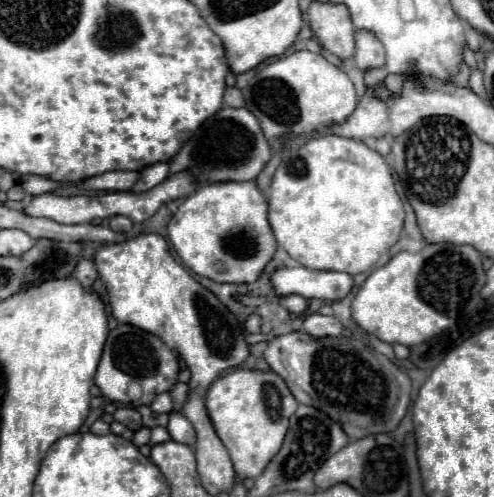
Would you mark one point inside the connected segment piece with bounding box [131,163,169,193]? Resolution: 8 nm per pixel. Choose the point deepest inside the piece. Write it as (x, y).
(151, 177)

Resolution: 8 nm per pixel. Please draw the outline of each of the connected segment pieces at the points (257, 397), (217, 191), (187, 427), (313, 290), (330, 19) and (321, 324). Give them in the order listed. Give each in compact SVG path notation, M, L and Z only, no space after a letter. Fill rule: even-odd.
M237 369L229 375L219 377L209 387L205 395L205 407L217 437L229 451L235 473L241 479L247 479L261 475L263 467L267 467L275 451L279 451L289 427L289 417L297 409L297 401L279 375L271 371L263 373Z
M251 181L251 183L215 183L215 185L207 185L207 187L199 187L194 193L171 201L166 204L170 211L173 213L169 225L167 225L167 231L169 231L169 241L173 243L177 255L181 257L181 261L185 263L185 267L189 267L193 273L201 275L201 277L207 277L207 279L213 279L217 283L253 283L259 273L263 271L263 267L269 263L269 259L273 257L275 253L275 237L273 237L273 231L269 227L269 221L267 221L267 201L265 197L259 193L257 189L257 183Z
M171 413L169 415L169 425L167 425L167 431L171 435L173 441L177 443L185 443L189 447L195 445L195 429L191 425L191 421L181 415L181 413Z
M281 267L271 275L277 295L301 295L305 299L343 299L353 289L353 277L339 271L313 271L307 267Z
M313 1L307 15L323 49L337 55L341 61L349 61L355 53L355 27L347 15L347 7Z
M313 313L305 319L303 323L303 329L305 333L309 333L311 337L339 337L341 331L343 331L343 325L339 323L337 317L325 317L325 315L319 315L319 313Z

